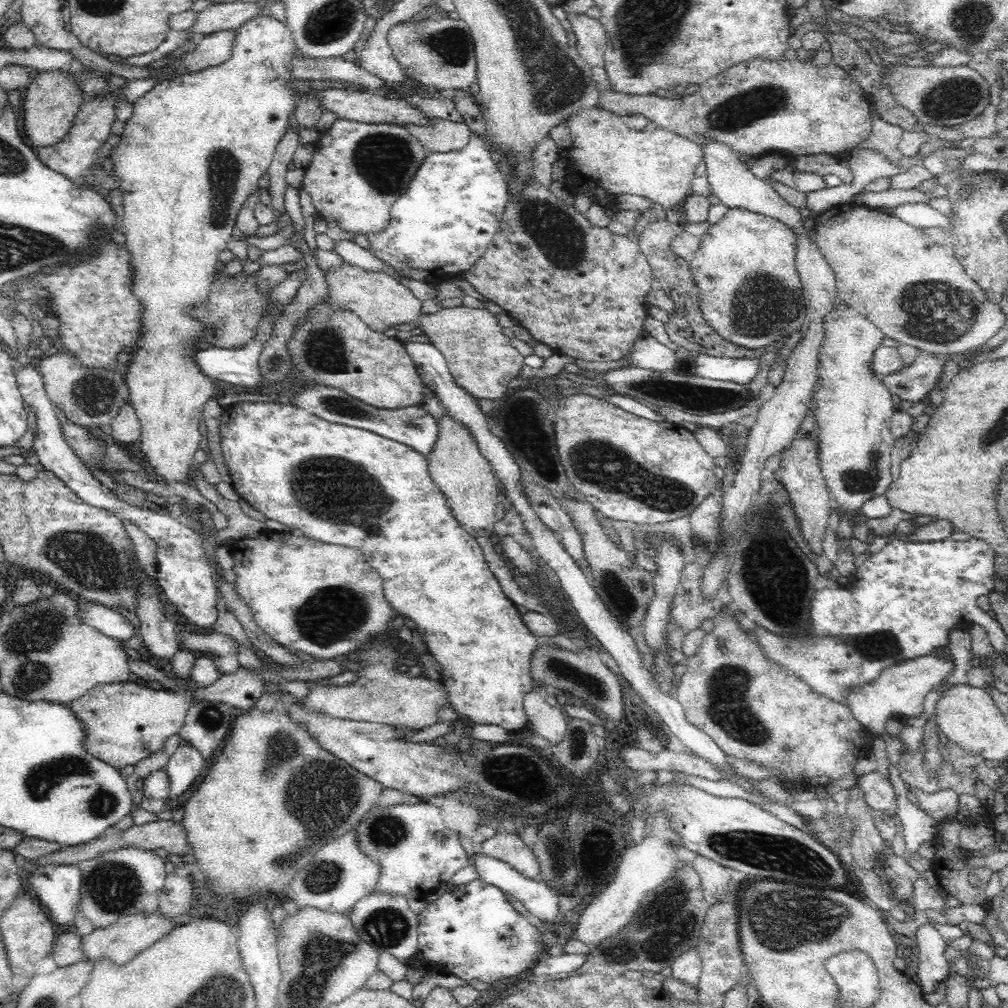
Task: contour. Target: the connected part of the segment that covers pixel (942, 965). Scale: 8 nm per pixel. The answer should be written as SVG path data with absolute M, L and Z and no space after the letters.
M929 924L921 926L916 932L918 962L916 962L915 984L926 998L936 989L936 982L941 983L948 976L948 960L945 958L946 942Z

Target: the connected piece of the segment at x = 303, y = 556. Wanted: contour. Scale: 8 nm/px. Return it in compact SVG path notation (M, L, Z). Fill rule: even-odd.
M270 530L254 540L234 541L228 547L233 556L236 579L232 590L237 600L249 610L257 627L284 648L306 652L318 660L340 659L360 643L384 632L396 615L385 599L383 579L371 568L360 549Z

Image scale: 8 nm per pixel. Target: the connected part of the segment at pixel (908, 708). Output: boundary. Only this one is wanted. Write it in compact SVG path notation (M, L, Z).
M935 654L918 655L884 667L870 682L845 688L841 698L859 726L878 737L886 732L885 723L889 718L895 715L909 718L921 714L924 710L923 700L926 694L942 682L950 670L952 665L944 659L939 659Z

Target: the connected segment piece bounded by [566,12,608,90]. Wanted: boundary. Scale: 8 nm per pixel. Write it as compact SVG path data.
M566 12L566 18L570 22L579 55L590 67L602 90L607 90L603 56L608 46L608 35L601 20L591 18L587 12Z

